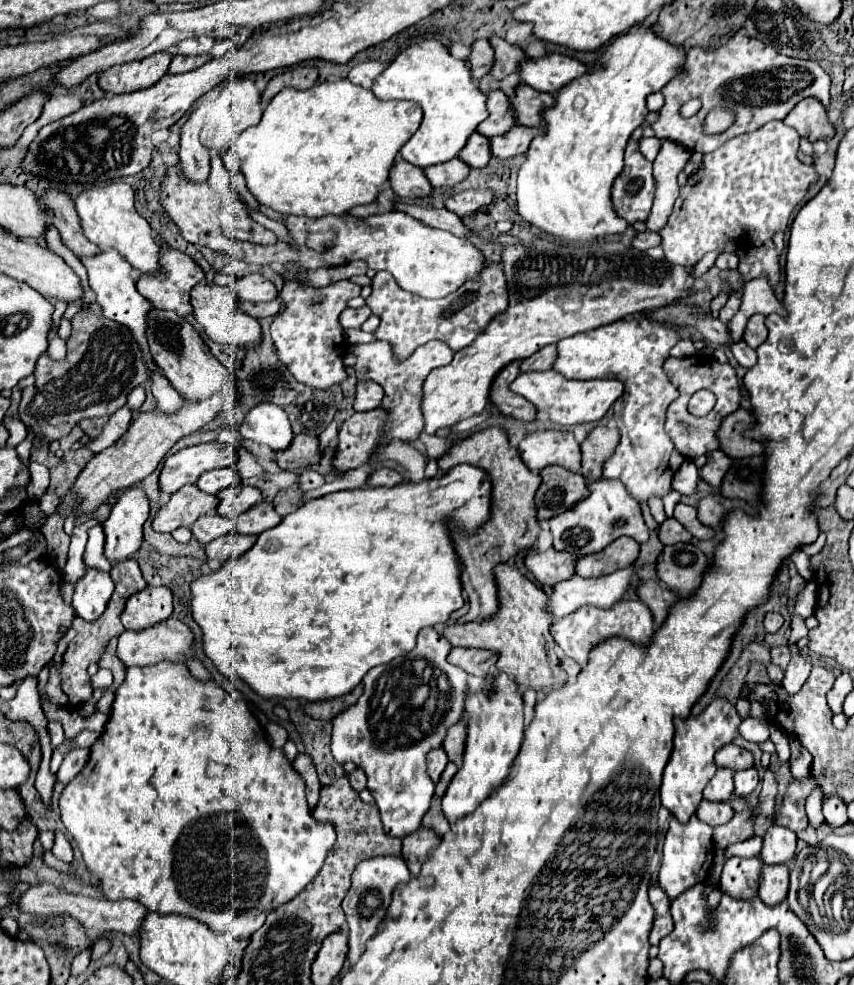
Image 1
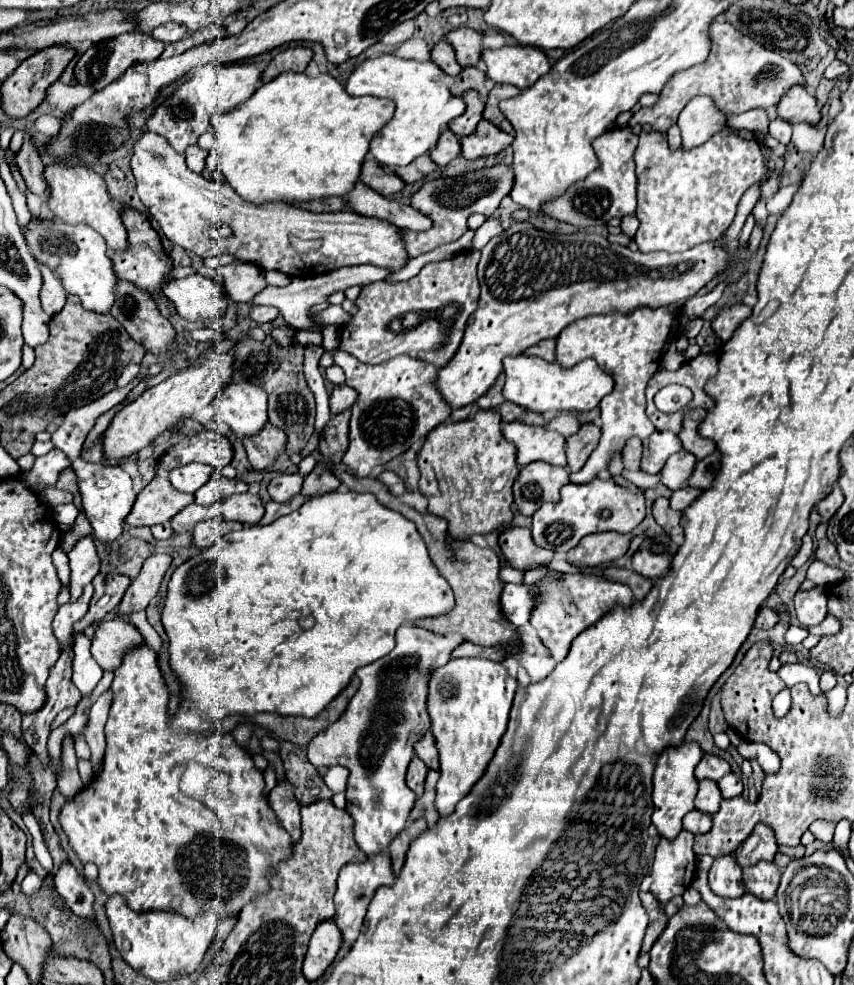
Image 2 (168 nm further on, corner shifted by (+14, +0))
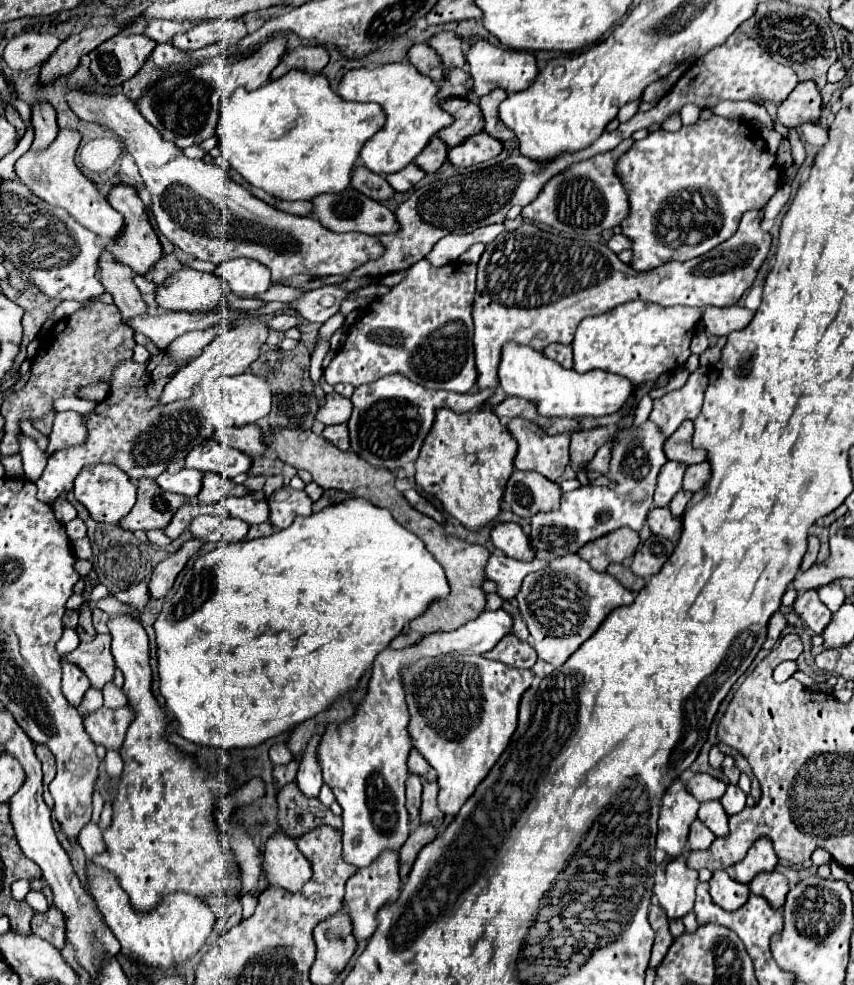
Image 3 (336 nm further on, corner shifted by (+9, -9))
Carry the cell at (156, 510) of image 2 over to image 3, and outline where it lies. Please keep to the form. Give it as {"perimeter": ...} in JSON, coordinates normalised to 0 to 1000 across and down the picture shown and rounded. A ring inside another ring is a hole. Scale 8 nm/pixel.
{"perimeter":[[[163,486],[160,492],[160,511],[158,515],[142,527],[139,535],[151,539],[174,539],[174,537],[191,537],[198,533],[205,519],[217,513],[219,507],[214,507],[207,501],[191,498],[184,494],[179,486]]]}

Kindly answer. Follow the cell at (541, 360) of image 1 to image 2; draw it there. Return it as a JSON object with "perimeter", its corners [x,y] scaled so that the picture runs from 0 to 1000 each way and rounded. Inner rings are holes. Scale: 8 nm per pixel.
{"perimeter":[[[637,345],[637,347],[618,353],[614,359],[618,359],[618,361],[630,361],[630,363],[635,363],[635,365],[639,365],[639,368],[649,368],[649,351],[651,351],[649,345]]]}

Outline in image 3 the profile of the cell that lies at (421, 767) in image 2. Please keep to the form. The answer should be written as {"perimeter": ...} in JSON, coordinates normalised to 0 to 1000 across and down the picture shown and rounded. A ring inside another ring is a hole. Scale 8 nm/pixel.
{"perimeter":[[[479,787],[477,789],[477,823],[481,831],[491,829],[491,819],[493,819],[493,791],[488,791],[488,787]]]}

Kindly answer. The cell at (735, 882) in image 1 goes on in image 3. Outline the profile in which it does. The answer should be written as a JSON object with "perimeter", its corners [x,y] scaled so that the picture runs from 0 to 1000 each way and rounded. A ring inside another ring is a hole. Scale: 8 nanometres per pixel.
{"perimeter":[[[837,884],[830,894],[830,907],[835,917],[849,925],[863,925],[877,913],[877,901],[863,896],[851,888],[851,884]]]}

